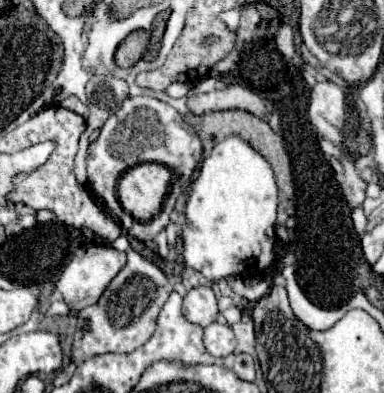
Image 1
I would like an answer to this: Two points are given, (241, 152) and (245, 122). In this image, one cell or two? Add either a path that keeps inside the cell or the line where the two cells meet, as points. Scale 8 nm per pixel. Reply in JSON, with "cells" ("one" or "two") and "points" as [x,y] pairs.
{"cells":"two","points":[[212,149],[220,141],[226,139],[226,137],[241,137],[260,153],[262,157],[265,157],[266,161],[270,162],[279,192]]}

